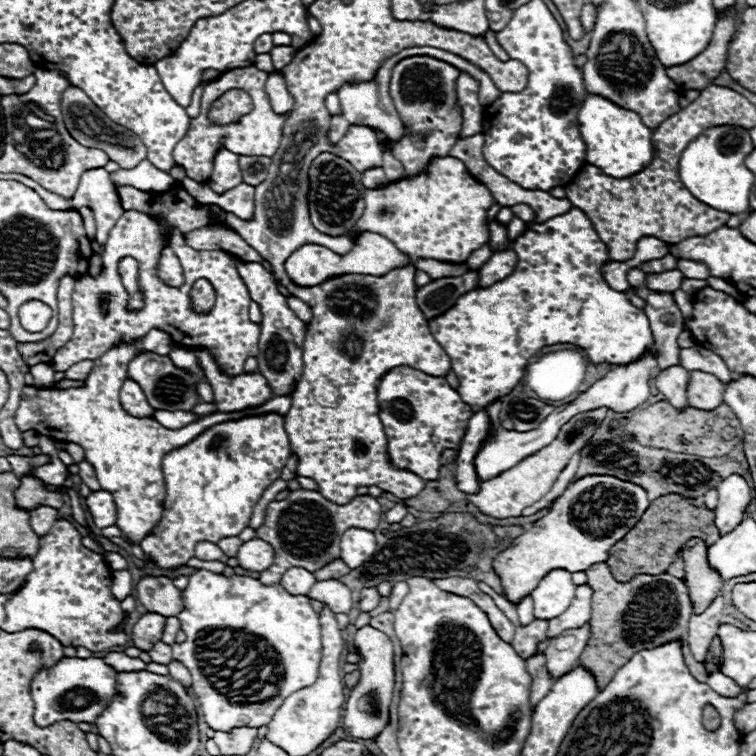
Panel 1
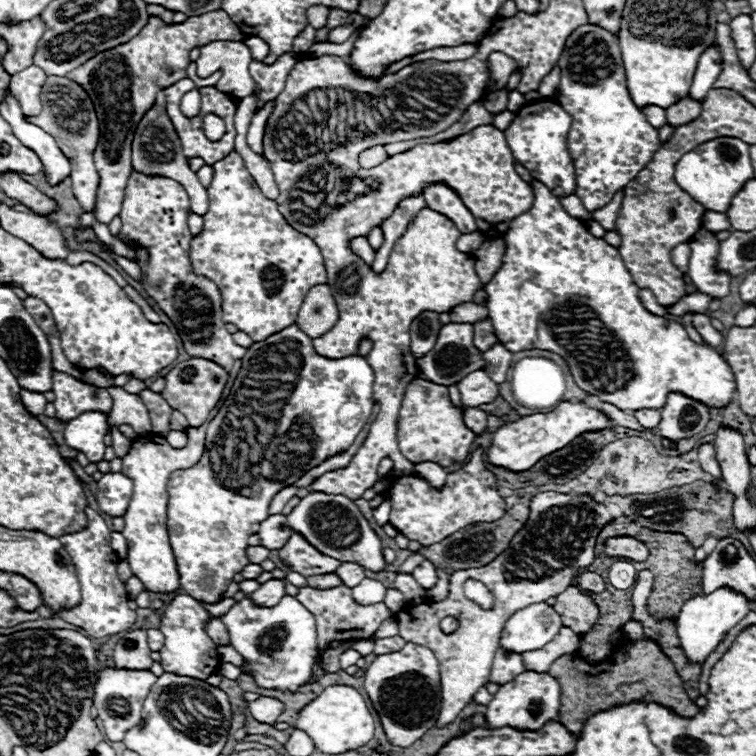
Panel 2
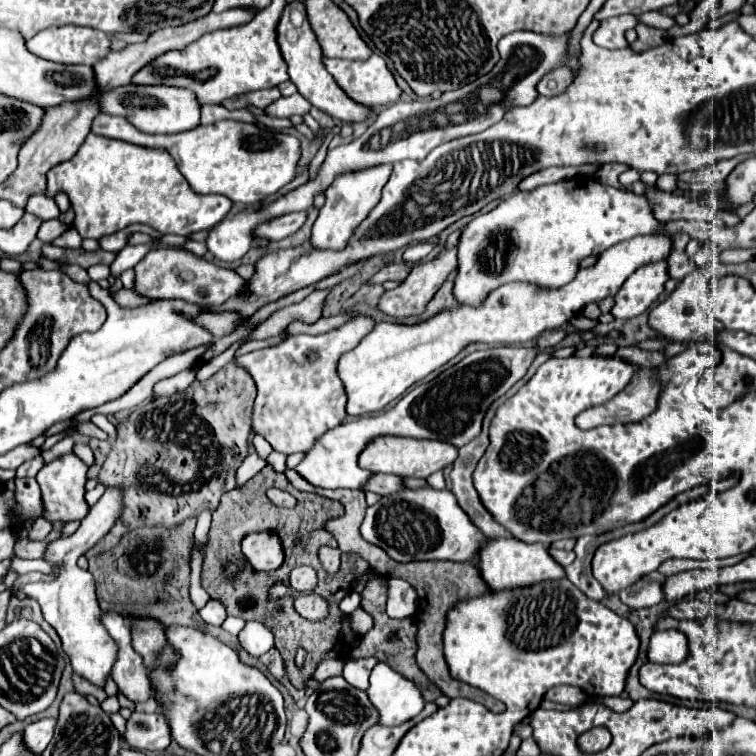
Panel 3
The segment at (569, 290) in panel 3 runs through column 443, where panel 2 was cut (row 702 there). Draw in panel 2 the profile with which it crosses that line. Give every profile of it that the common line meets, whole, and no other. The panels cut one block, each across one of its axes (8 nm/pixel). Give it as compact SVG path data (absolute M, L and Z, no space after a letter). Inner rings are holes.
M346 684L328 686L316 700L312 700L304 710L298 714L296 728L304 730L312 740L316 750L324 754L340 754L348 750L356 750L368 744L374 738L374 718L364 702L364 696Z

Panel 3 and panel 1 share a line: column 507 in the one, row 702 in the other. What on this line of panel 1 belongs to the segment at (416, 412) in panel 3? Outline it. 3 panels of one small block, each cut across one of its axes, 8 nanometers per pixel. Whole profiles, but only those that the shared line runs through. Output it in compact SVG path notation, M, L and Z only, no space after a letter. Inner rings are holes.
M364 626L356 630L354 644L360 654L360 682L352 688L346 706L344 706L344 718L342 718L342 728L348 736L354 738L364 738L364 740L374 740L384 726L390 722L390 704L392 704L392 694L394 694L394 650L392 650L392 640L372 628Z

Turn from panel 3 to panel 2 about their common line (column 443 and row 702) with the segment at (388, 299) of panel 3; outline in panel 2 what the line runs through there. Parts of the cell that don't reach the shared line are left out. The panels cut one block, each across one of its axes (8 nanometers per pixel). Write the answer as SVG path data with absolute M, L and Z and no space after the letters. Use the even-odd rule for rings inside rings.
M262 696L260 700L250 702L250 714L258 720L258 722L266 722L266 724L274 724L278 720L278 716L284 712L284 702L280 702L278 698L270 698L270 696Z

